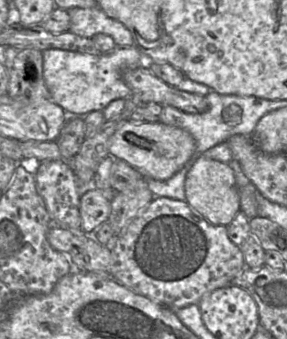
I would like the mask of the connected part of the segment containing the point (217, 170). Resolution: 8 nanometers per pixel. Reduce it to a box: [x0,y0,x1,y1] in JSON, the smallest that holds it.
[184,155,240,226]

